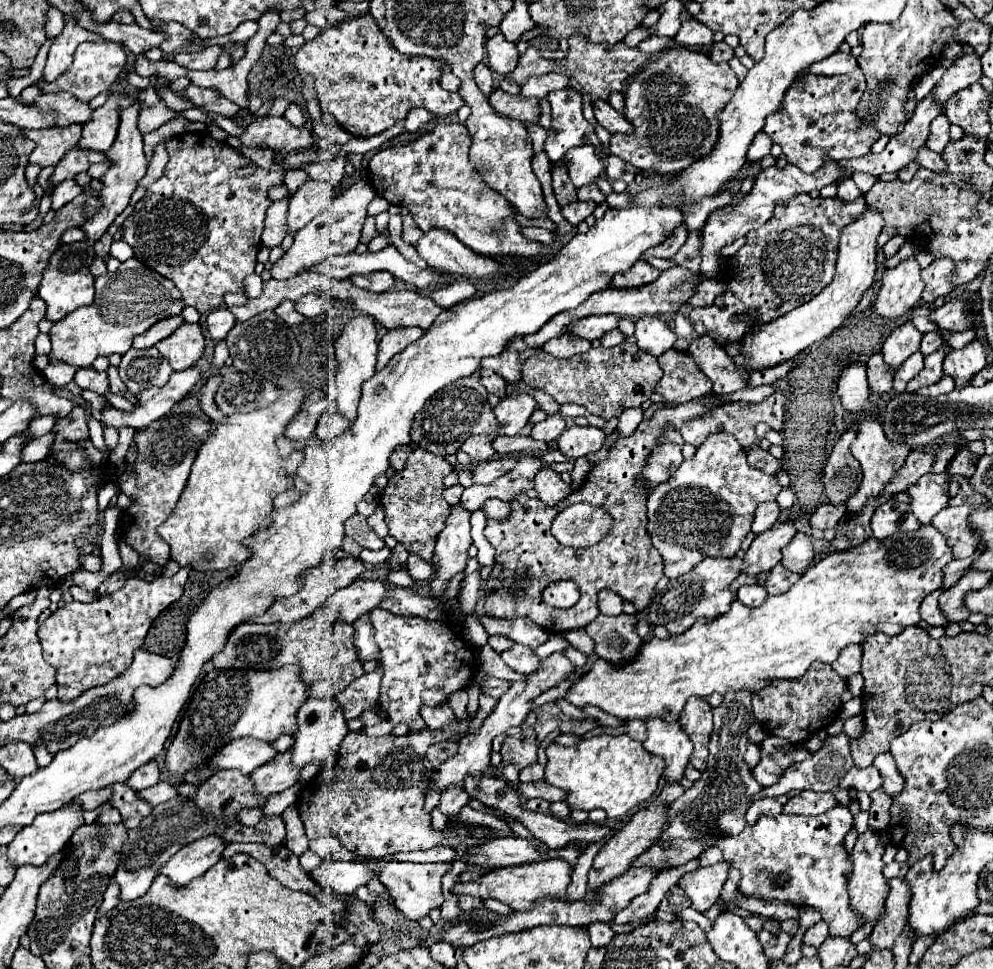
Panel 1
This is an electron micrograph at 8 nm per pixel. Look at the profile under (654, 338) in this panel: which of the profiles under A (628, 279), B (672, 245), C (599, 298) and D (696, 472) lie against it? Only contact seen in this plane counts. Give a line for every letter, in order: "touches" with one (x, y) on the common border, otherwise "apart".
A: apart
B: apart
C: touches (650, 315)
D: apart

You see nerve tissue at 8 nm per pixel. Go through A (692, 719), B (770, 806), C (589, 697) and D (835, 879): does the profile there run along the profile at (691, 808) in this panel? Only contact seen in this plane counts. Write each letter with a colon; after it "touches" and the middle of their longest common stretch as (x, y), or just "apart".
A: touches (709, 741)
B: touches (746, 812)
C: touches (738, 691)
D: touches (734, 834)

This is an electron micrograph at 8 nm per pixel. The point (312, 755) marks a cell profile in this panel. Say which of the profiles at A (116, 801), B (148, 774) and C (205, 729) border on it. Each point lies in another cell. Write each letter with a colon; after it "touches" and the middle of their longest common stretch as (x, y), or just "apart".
A: apart
B: apart
C: touches (296, 718)

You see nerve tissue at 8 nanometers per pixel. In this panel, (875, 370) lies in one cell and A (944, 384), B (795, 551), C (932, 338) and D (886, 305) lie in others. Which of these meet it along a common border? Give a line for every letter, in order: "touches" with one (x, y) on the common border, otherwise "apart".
A: apart
B: apart
C: apart
D: apart

